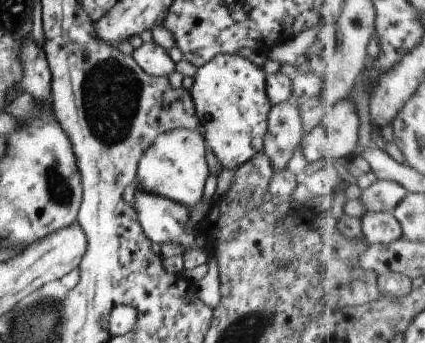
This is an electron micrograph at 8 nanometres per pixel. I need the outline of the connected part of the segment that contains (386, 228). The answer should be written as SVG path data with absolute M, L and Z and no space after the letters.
M368 212L362 217L363 235L372 244L390 244L404 237L400 221L392 212Z

